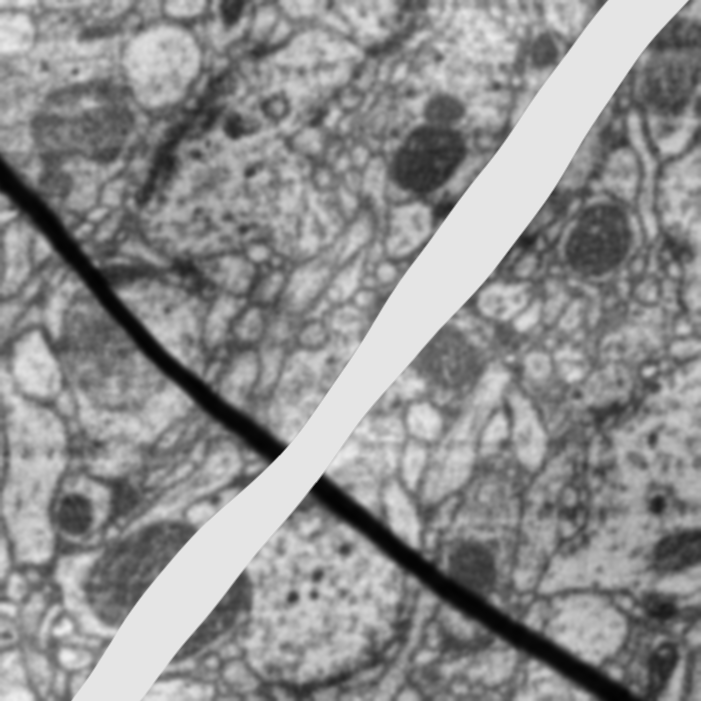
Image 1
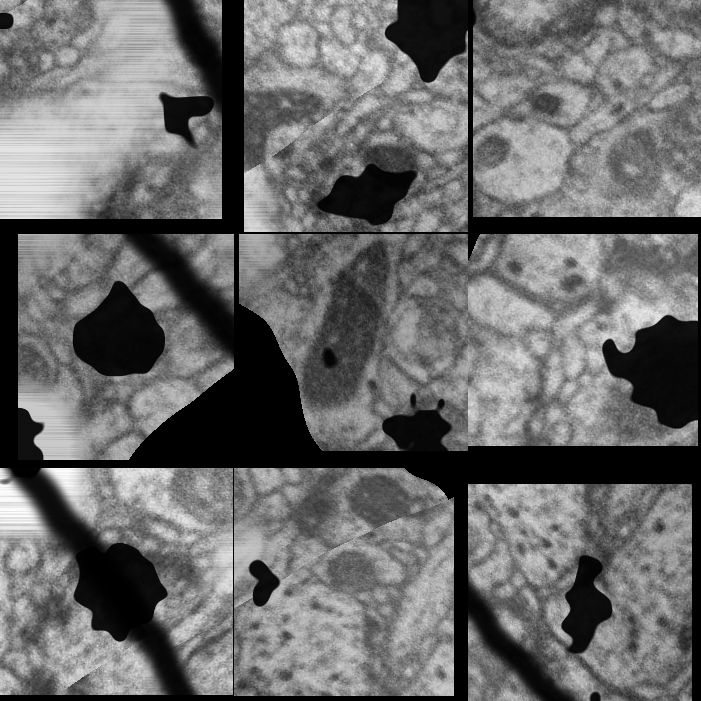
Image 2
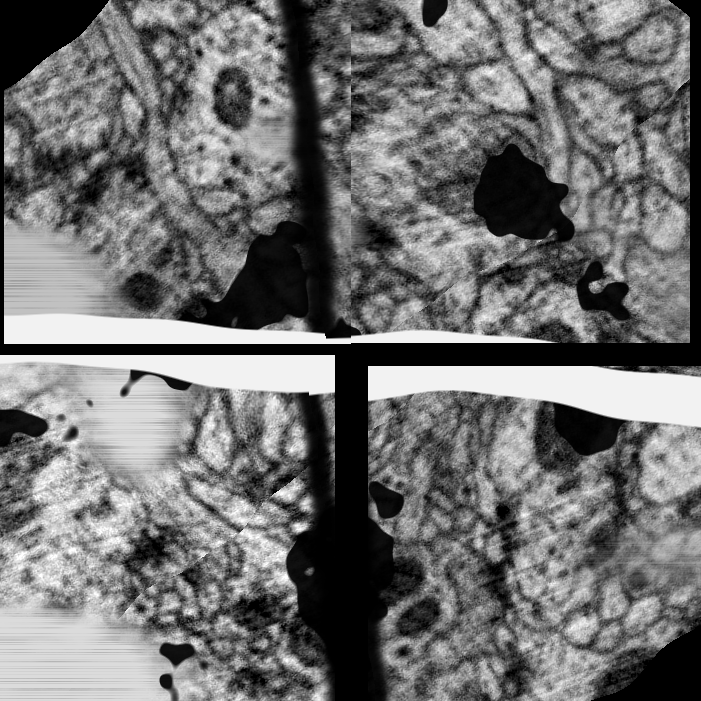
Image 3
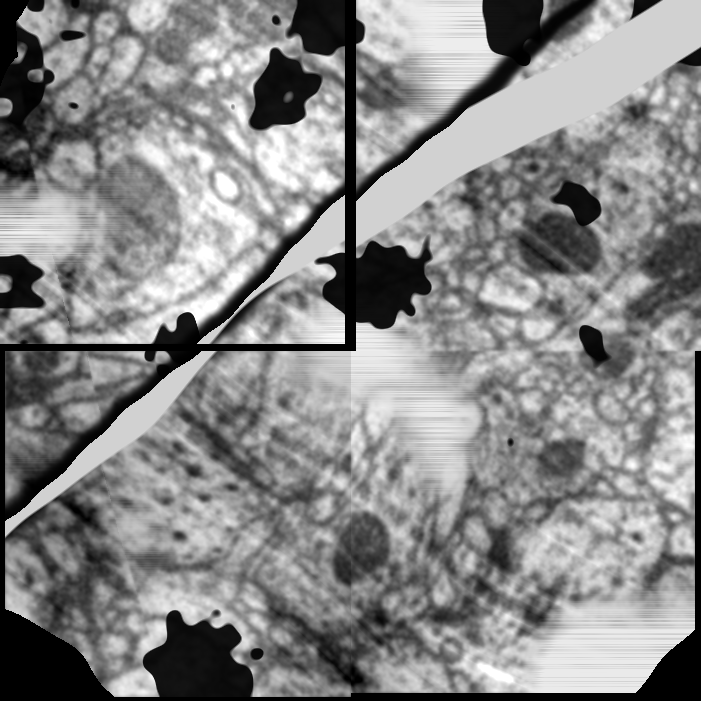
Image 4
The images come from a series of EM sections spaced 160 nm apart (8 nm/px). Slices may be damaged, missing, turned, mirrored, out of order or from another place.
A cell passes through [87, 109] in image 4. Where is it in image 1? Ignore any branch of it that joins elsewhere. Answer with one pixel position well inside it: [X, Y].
[18, 237]

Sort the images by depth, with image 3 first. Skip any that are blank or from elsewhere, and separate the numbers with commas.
3, 1, 4, 2

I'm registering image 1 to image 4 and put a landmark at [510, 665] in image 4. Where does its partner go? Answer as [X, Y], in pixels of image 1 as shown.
[658, 556]

